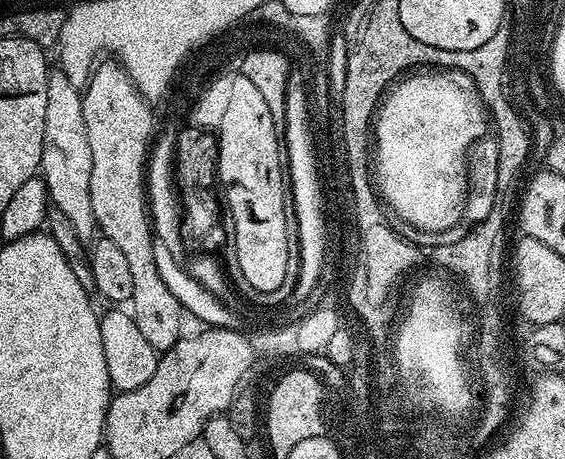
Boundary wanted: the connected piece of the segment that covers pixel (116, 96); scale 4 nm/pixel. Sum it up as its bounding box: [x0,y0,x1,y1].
[82,59,185,351]

